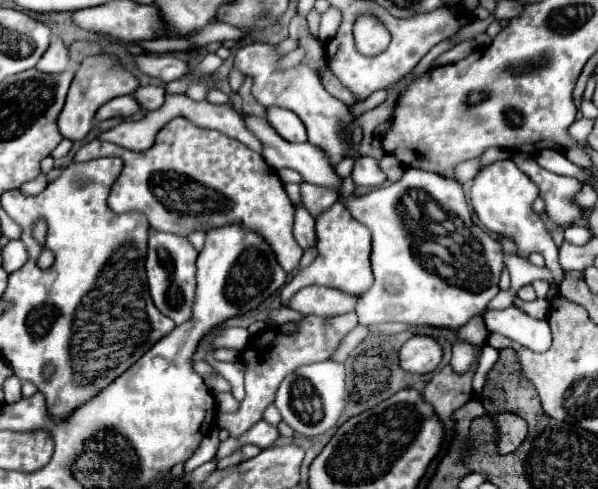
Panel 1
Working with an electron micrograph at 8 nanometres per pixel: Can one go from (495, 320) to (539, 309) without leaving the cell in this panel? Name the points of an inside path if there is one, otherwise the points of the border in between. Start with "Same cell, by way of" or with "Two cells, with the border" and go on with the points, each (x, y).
Two cells, with the border (513, 304), (516, 307), (519, 307), (522, 311), (524, 311), (524, 313), (530, 315), (530, 317), (534, 317), (534, 319), (547, 320)

